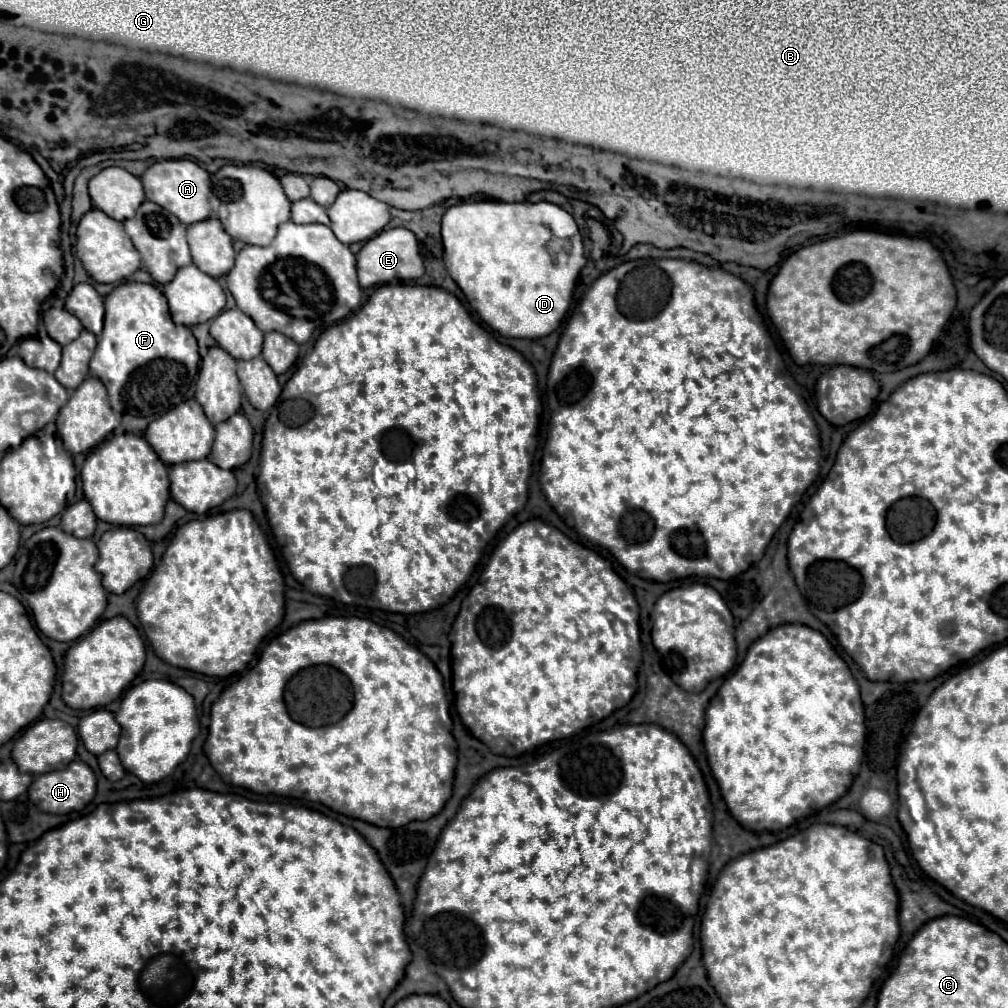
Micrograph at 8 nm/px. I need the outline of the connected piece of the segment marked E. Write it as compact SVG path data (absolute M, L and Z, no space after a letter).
M404 227L386 229L378 233L376 237L368 239L364 247L358 251L356 259L358 259L358 281L360 281L360 287L364 289L372 285L410 281L410 279L418 279L424 275L424 263L418 251L418 241L414 233Z

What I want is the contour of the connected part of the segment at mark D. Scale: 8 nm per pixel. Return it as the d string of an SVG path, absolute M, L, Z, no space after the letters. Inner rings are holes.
M464 201L446 211L442 219L442 243L450 277L458 283L480 319L504 337L540 339L550 335L570 309L576 277L586 265L578 225L570 213L548 201Z

